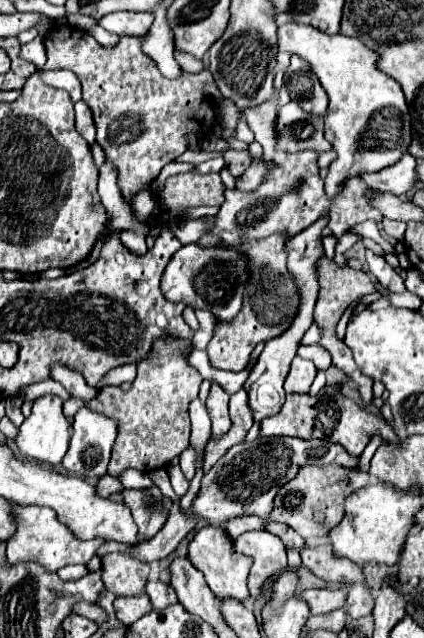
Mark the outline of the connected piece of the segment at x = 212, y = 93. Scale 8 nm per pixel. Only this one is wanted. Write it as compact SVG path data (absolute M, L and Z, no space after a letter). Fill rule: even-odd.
M58 24L44 36L46 46L46 70L72 70L80 82L82 82L82 100L90 106L94 112L94 122L98 128L96 142L104 148L106 158L116 164L118 168L118 184L122 188L124 198L130 202L134 194L140 190L146 190L156 176L160 174L162 166L178 158L188 150L188 134L200 134L204 130L204 124L208 118L214 120L214 108L208 100L222 102L222 94L214 82L214 76L210 70L202 70L198 74L182 72L176 80L170 80L160 74L156 62L142 52L144 38L130 38L122 36L116 46L104 48L100 46L86 30L74 28L70 24Z

